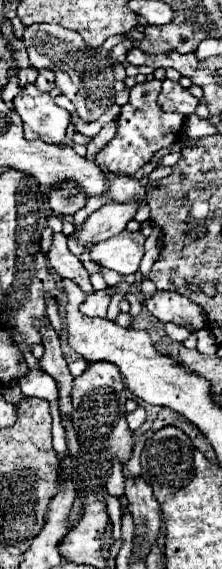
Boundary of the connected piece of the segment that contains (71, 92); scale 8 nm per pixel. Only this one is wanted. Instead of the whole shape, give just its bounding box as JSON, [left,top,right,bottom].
[23,24,115,122]

